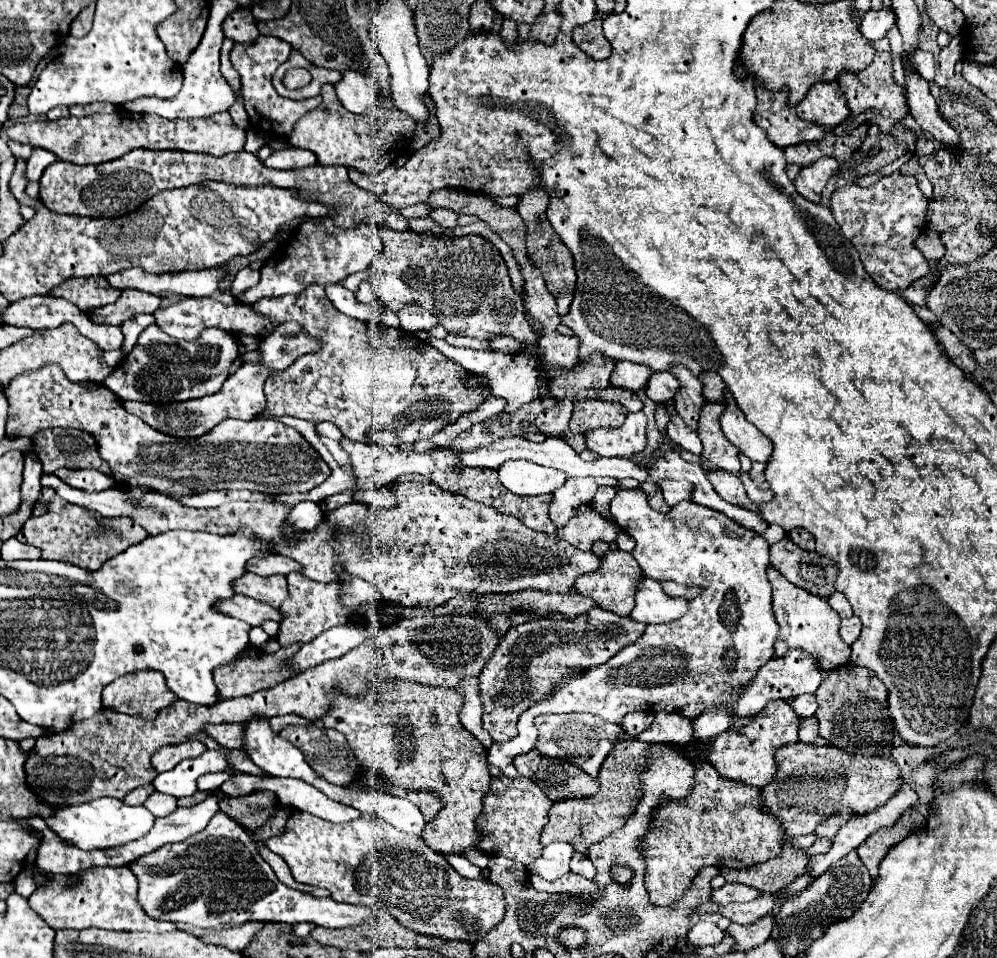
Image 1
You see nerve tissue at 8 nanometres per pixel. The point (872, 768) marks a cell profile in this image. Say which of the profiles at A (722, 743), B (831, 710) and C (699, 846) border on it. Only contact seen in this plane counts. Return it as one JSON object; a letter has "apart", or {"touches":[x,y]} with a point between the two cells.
{"A":{"touches":[775,762]},"B":{"touches":[853,752]},"C":{"touches":[771,814]}}

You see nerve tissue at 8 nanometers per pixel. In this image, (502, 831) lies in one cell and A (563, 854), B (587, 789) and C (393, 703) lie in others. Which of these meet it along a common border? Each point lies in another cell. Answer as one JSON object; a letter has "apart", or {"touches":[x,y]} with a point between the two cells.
{"A":{"touches":[535,859]},"B":{"touches":[538,786]},"C":{"touches":[481,812]}}

